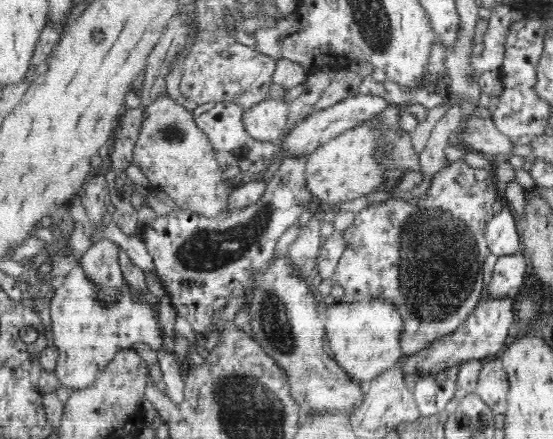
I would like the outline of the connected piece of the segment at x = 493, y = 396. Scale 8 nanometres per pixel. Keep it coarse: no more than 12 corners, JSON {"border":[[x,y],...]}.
{"border":[[499,355],[483,360],[476,393],[506,414],[509,379]]}

